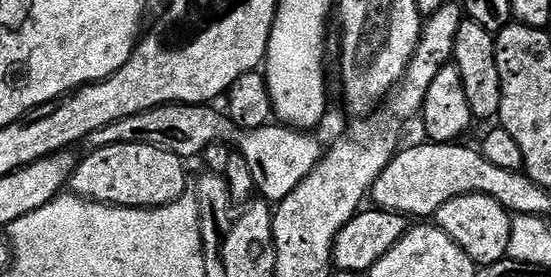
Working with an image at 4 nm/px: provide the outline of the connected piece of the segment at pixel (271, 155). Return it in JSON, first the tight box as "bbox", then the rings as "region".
{"bbox":[98,105,322,203],"region":[[[160,105],[156,109],[130,115],[117,125],[107,125],[100,130],[98,137],[104,143],[117,141],[129,145],[153,145],[185,159],[198,156],[203,149],[219,141],[236,141],[235,152],[240,153],[249,164],[255,192],[268,203],[284,201],[315,171],[322,160],[319,143],[307,132],[295,131],[280,123],[241,131],[233,126],[223,112],[220,113],[215,113],[208,105]]]}

